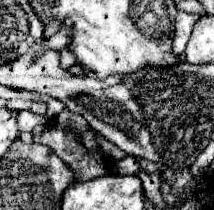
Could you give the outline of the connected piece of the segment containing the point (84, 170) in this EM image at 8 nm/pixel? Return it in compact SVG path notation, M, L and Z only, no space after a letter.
M63 109L57 119L55 119L55 127L51 127L49 131L45 133L39 133L35 135L35 143L41 143L41 145L47 145L51 151L55 151L77 175L77 181L91 181L91 179L97 179L101 175L107 175L109 169L107 169L107 161L103 159L101 155L101 149L97 145L97 133L91 131L85 123L83 117Z

